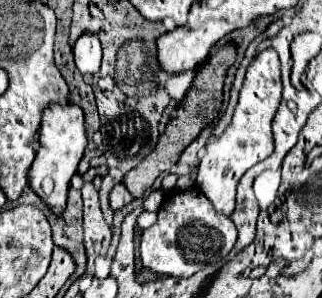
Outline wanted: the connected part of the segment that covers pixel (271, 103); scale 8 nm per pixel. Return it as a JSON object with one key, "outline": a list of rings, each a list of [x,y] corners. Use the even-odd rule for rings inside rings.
{"outline":[[[268,47],[256,55],[246,71],[244,85],[240,89],[240,101],[236,105],[232,123],[216,141],[206,145],[206,153],[198,165],[196,185],[198,189],[212,201],[214,209],[222,215],[232,215],[236,209],[236,187],[240,177],[254,167],[256,163],[264,161],[274,151],[272,139],[272,119],[278,111],[282,99],[282,81],[280,81],[280,61],[278,53]]]}

